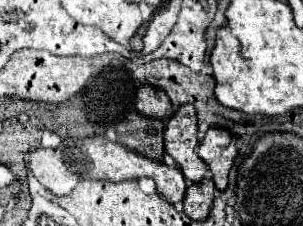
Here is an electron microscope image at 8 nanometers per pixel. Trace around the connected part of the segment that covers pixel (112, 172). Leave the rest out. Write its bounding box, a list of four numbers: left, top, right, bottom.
[29,136,187,204]

